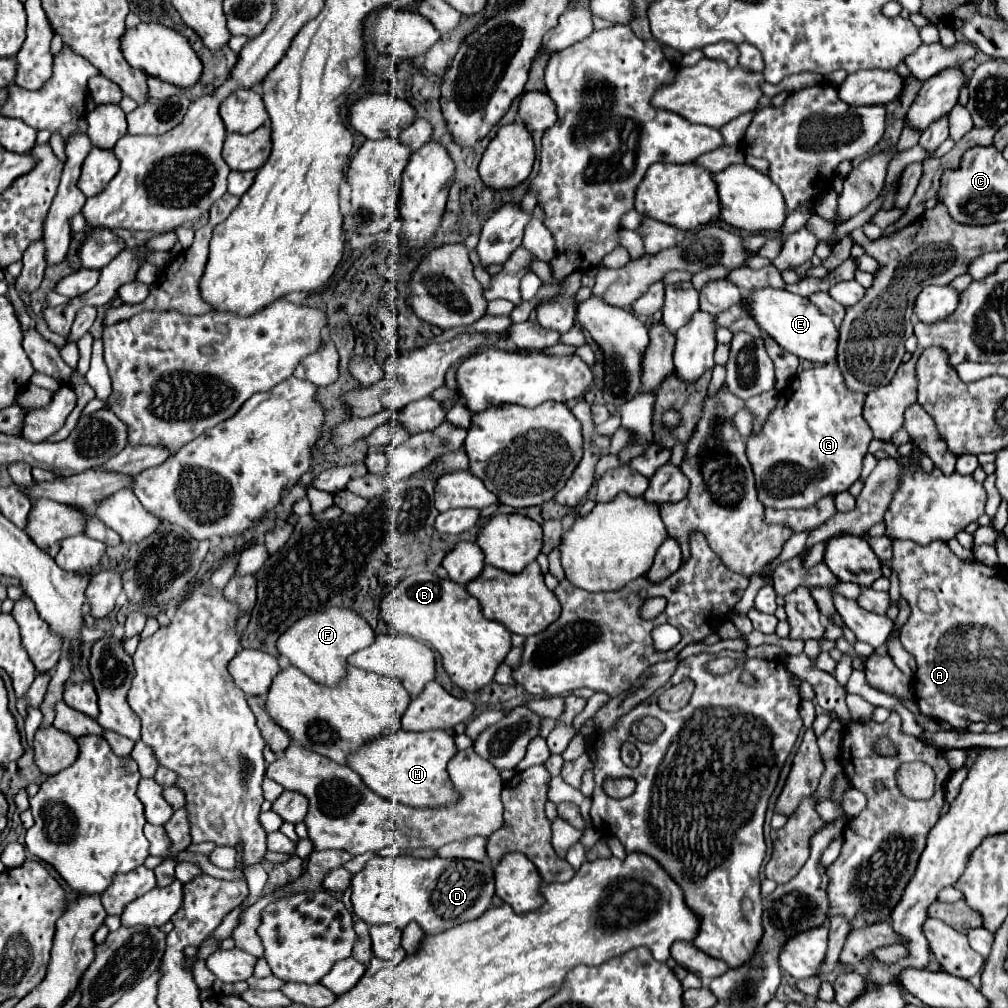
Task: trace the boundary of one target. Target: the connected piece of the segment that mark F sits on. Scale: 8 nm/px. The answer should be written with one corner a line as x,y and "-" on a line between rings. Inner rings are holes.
330,607
328,611
308,615
308,619
300,619
300,623
294,623
278,639
278,651
280,655
288,657
288,661
294,667
298,667
308,677
312,677
316,683
322,683
326,687
336,687
336,683
340,683
346,677
348,657
372,645
374,637
376,633
360,615
348,609

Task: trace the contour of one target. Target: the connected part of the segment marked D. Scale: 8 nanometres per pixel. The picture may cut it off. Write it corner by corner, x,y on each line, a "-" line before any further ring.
372,857
360,873
352,877
352,905
354,913
368,925
390,923
404,929
410,921
416,921
426,935
436,935
454,925
478,919
492,901
494,895
494,871
488,863
476,863
468,859
414,859
414,857

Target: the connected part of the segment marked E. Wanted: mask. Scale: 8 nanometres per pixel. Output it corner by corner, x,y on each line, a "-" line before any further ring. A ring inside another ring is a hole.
756,289
746,293
746,305
754,321
760,325
764,333
768,333
780,347
798,355
800,359
814,363
830,363
836,361
838,347
838,329
828,315
824,315
816,305
812,305
806,297
788,293
784,289

